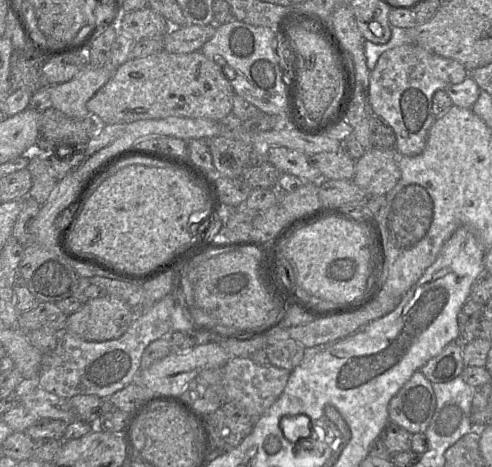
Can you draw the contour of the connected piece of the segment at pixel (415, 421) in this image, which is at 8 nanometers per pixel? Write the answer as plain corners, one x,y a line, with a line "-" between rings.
416,371
390,400
389,420
410,434
425,433
435,409
432,383
421,371

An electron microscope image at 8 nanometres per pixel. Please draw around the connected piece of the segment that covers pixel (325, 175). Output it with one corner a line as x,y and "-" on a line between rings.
341,150
321,152
308,157
310,157
310,164
320,172
321,179
352,180
354,177
355,161

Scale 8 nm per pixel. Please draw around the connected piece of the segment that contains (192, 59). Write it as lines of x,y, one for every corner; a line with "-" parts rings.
162,50
145,57
129,59
119,66
111,79
87,102
87,109
106,124
171,116
221,121
232,112
234,95
234,89
221,66
206,57
201,50
191,53
169,53

